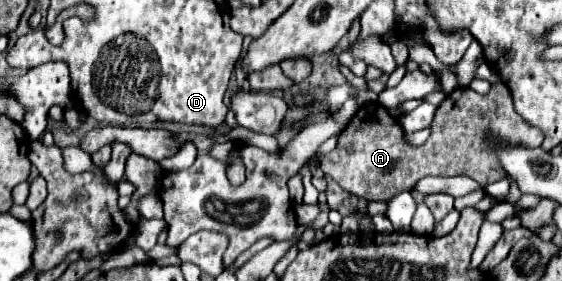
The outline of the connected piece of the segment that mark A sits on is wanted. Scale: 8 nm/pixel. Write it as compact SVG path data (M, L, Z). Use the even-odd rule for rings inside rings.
M502 82L492 84L488 94L478 94L466 86L456 88L446 98L446 120L442 120L442 126L432 126L432 130L436 128L440 130L440 138L430 134L426 144L412 146L406 142L400 122L382 104L364 104L338 138L336 148L322 156L320 170L358 198L388 202L402 190L412 190L424 176L462 174L476 180L482 188L506 178L508 174L502 170L494 148L486 142L486 134L496 134L510 146L538 148L542 144L542 130L530 126L514 110L512 94Z

